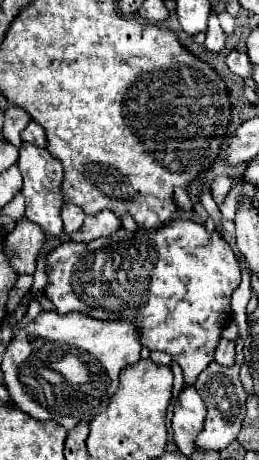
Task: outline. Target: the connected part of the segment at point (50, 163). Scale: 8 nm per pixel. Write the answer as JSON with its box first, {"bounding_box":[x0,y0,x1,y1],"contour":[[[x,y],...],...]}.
{"bounding_box":[17,143,63,237],"contour":[[[21,143],[19,147],[19,161],[17,167],[23,175],[23,189],[21,195],[25,197],[25,217],[37,223],[47,235],[61,237],[63,235],[63,221],[61,221],[61,207],[63,207],[63,165],[55,159],[45,147],[35,147],[31,143]]]}

